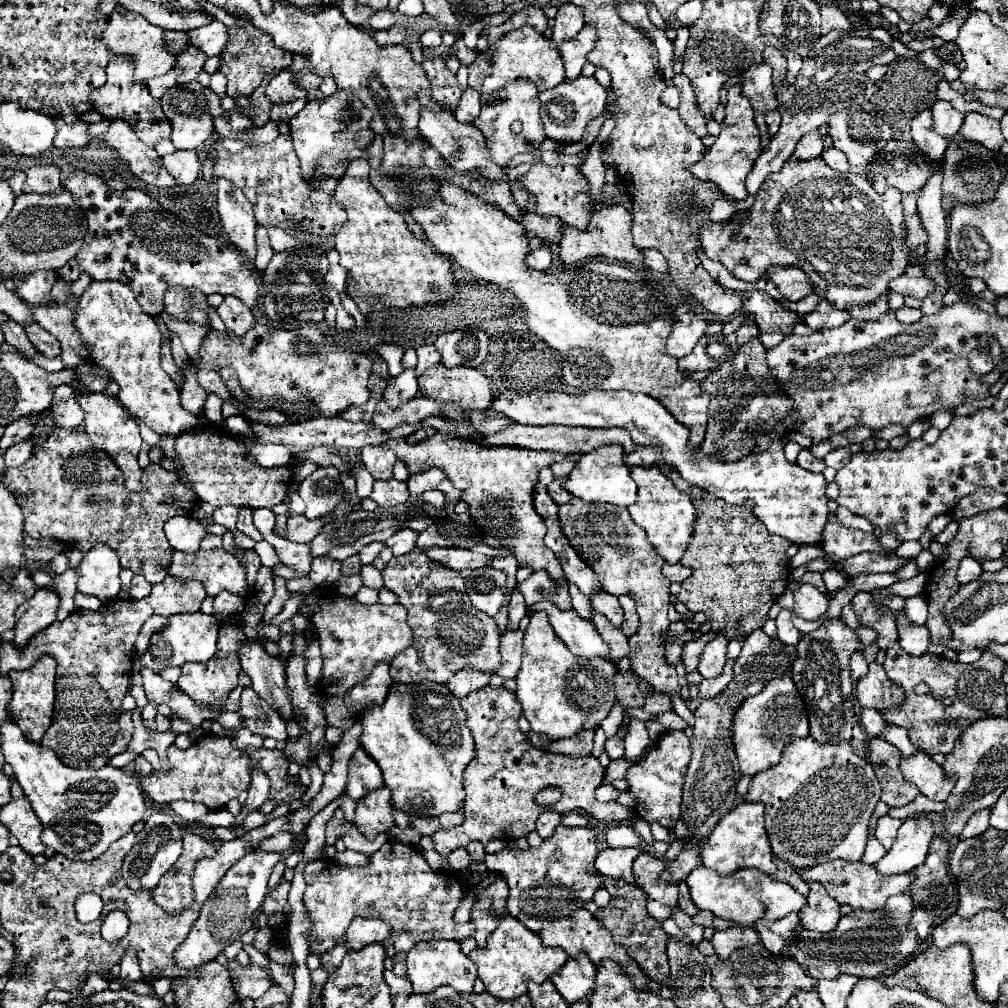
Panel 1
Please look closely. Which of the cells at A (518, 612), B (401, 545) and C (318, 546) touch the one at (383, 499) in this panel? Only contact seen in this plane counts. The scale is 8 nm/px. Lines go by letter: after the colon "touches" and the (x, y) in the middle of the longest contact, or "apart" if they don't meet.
A: apart
B: apart
C: touches (398, 503)

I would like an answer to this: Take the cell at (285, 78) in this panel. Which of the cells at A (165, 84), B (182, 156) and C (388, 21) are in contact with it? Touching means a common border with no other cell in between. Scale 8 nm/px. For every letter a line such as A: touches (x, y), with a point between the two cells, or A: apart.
A: apart
B: apart
C: apart

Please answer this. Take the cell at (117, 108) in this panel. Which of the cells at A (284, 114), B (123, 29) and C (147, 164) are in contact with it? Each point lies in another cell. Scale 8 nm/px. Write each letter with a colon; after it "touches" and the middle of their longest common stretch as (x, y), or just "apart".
A: apart
B: touches (135, 65)
C: touches (122, 119)

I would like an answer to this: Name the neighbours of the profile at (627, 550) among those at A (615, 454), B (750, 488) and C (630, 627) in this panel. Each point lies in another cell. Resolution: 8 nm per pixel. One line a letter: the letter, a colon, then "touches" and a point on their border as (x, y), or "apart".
A: touches (603, 502)
B: apart
C: touches (636, 610)

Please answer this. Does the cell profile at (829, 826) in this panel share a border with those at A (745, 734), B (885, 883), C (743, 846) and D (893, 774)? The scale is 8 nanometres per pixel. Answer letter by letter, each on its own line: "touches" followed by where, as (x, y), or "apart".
A: touches (781, 753)
B: touches (827, 860)
C: touches (764, 824)
D: touches (875, 776)

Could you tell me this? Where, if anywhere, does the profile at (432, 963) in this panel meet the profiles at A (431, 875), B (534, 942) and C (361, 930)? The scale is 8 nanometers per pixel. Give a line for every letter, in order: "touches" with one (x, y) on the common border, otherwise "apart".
A: touches (426, 940)
B: touches (474, 964)
C: apart

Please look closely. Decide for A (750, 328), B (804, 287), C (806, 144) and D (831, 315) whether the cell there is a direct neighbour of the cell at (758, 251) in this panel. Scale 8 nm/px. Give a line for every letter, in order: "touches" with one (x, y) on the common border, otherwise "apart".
A: apart
B: touches (796, 266)
C: touches (805, 159)
D: touches (833, 304)

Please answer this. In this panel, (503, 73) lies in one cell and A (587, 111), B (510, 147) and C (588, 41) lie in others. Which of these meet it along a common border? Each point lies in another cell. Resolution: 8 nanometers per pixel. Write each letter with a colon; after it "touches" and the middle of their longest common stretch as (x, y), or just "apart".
A: touches (551, 87)
B: touches (511, 82)
C: touches (563, 61)

